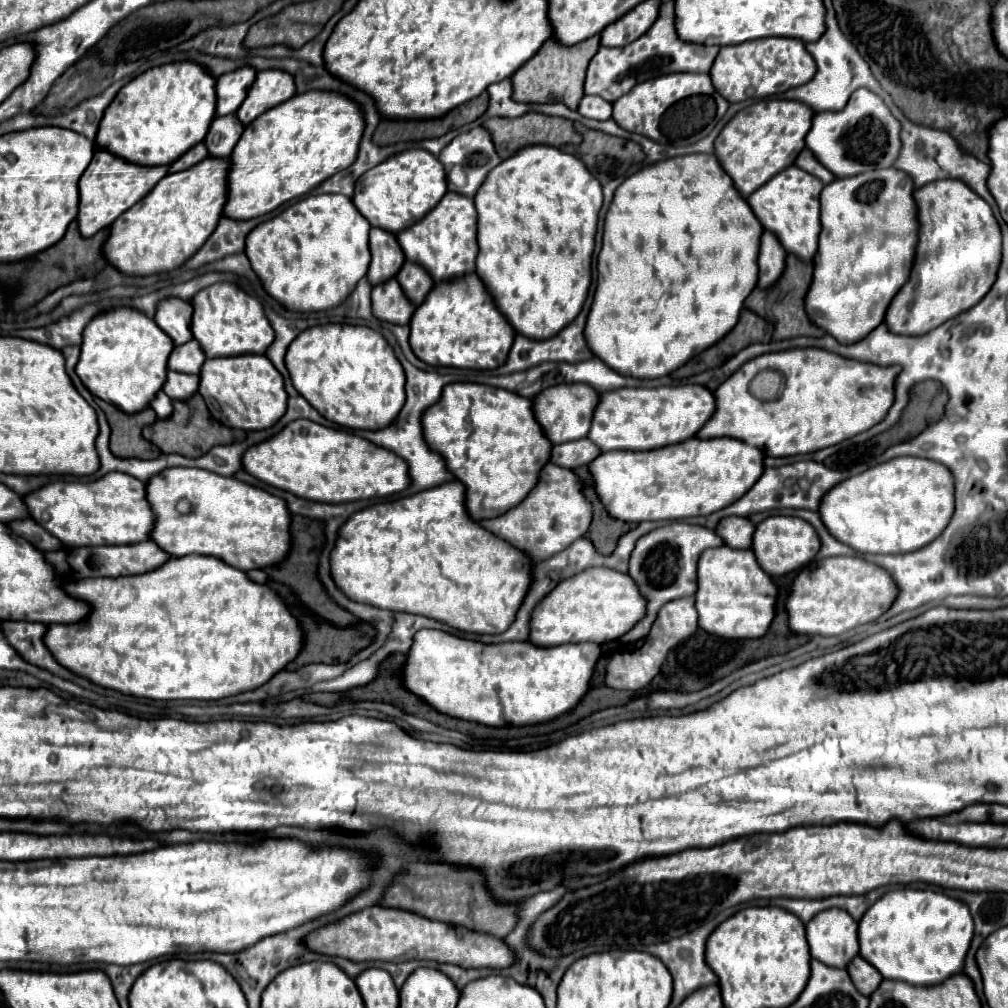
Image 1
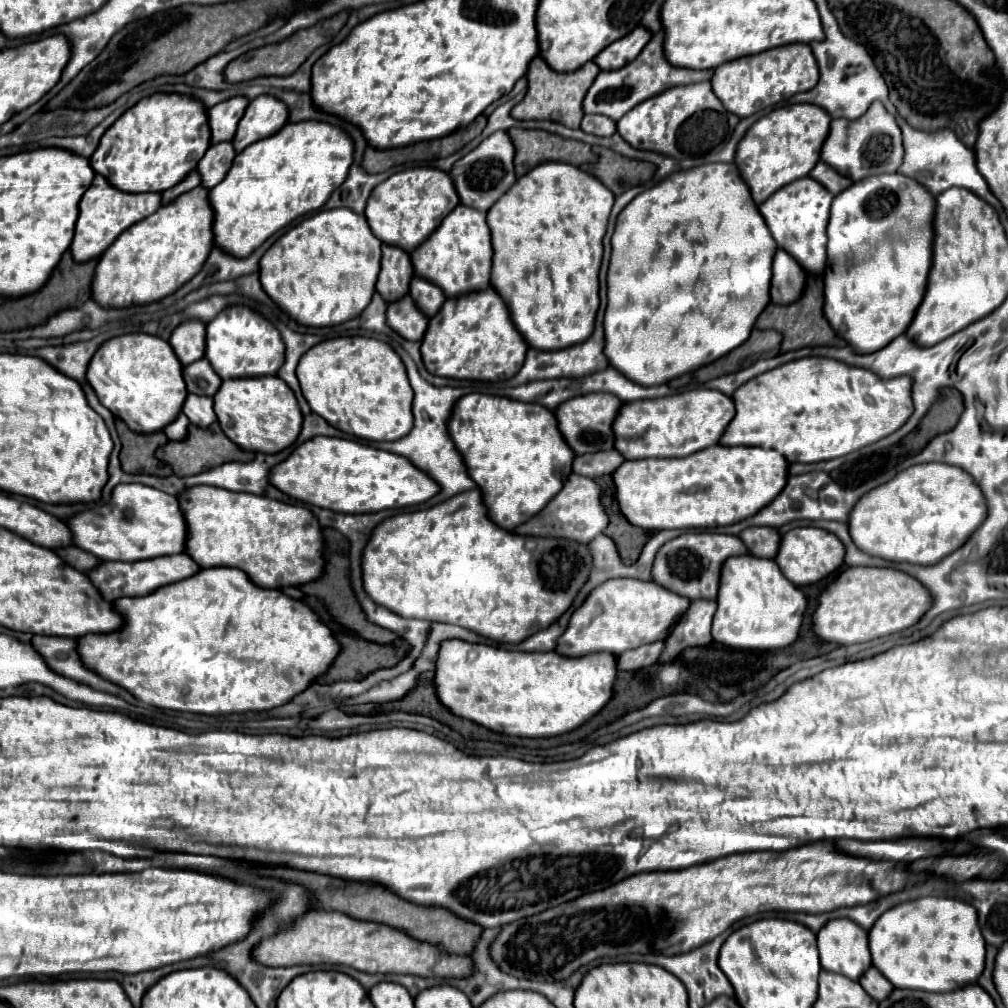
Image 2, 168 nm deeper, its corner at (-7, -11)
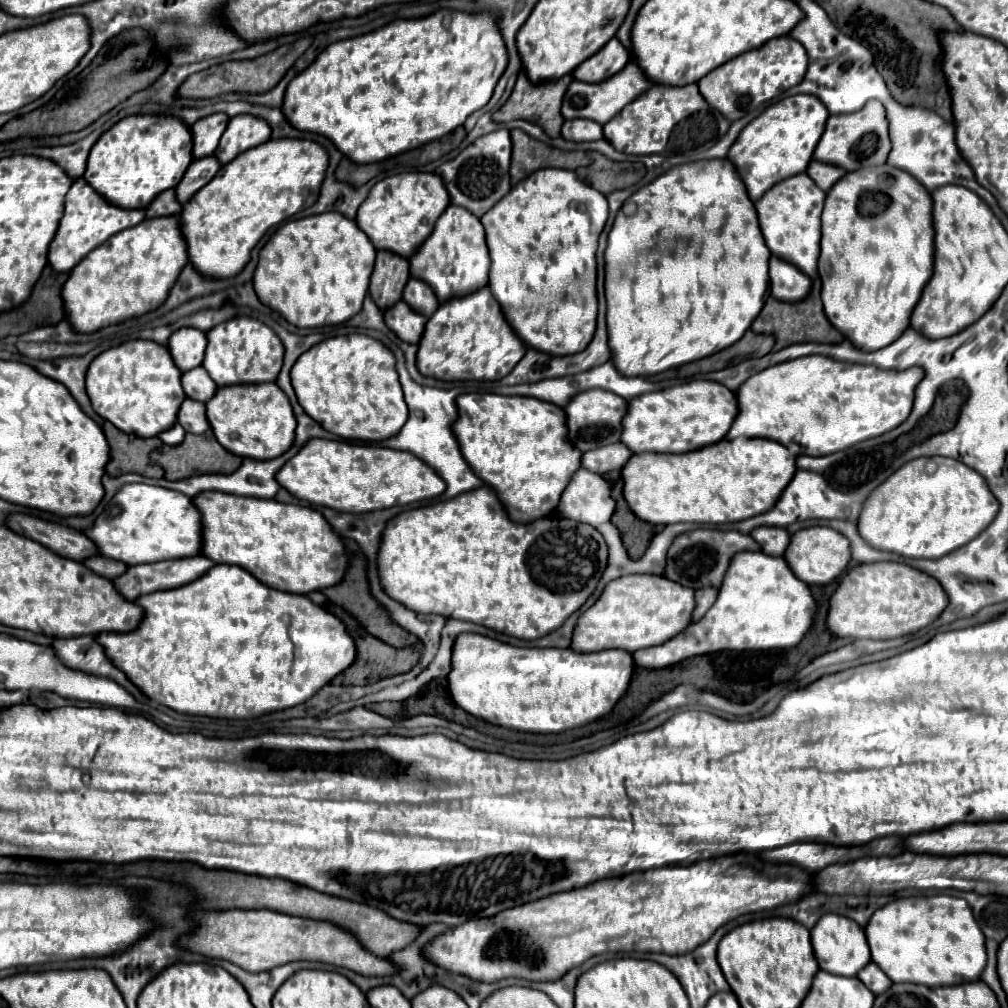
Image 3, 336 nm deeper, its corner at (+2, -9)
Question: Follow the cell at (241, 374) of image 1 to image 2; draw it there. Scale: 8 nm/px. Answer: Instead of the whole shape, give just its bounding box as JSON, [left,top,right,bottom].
[214,375,302,453]

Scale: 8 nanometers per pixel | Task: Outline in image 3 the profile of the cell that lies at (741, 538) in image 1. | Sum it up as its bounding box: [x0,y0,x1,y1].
[749,527,789,555]

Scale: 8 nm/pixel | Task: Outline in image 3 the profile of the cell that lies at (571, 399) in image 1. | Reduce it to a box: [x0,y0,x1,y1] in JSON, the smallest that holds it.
[565,389,627,453]

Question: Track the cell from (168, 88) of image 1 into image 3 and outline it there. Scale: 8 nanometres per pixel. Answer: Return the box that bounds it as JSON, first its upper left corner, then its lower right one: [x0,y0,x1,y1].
[83,115,193,209]

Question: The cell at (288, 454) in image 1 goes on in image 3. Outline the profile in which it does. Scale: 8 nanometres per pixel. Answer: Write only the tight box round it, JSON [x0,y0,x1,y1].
[277,439,445,513]

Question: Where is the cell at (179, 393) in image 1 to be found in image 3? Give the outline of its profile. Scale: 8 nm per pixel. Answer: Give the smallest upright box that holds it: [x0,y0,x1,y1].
[177,399,209,433]

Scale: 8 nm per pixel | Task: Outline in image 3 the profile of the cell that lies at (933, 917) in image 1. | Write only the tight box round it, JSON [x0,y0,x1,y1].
[865,894,985,987]

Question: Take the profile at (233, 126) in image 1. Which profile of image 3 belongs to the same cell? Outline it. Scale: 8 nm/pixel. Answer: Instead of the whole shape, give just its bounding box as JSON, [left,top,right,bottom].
[177,155,221,205]

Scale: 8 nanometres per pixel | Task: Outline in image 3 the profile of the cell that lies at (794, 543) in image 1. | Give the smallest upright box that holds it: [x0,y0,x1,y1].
[783,527,851,585]

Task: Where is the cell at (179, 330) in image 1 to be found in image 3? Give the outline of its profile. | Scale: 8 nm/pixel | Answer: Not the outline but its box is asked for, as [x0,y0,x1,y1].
[169,327,205,371]

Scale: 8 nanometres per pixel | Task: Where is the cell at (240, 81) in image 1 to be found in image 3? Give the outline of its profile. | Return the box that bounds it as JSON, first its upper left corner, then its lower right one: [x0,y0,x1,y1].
[191,113,229,159]

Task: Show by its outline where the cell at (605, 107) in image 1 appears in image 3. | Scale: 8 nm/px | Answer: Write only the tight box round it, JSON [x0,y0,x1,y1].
[561,119,603,141]

